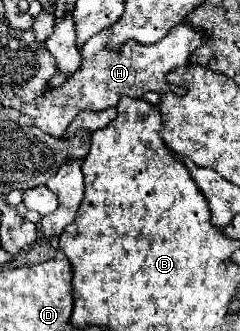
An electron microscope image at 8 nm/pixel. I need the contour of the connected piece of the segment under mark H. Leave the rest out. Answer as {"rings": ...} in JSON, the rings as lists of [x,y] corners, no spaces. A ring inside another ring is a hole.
{"rings":[[[183,23],[183,25],[175,27],[175,31],[171,31],[163,41],[157,41],[153,45],[139,45],[137,41],[127,41],[119,53],[111,53],[105,49],[109,35],[111,35],[111,31],[107,29],[95,37],[91,37],[85,43],[85,47],[81,49],[83,67],[79,69],[79,73],[69,77],[61,87],[39,95],[31,105],[19,107],[21,113],[25,113],[33,119],[35,127],[39,127],[41,131],[45,131],[53,137],[61,137],[61,135],[65,135],[67,127],[71,125],[71,121],[75,119],[77,113],[103,111],[107,107],[117,105],[123,95],[141,97],[147,91],[155,91],[155,93],[171,91],[175,95],[185,95],[185,89],[169,85],[165,75],[169,71],[175,71],[181,65],[187,65],[189,55],[205,41],[205,35],[201,31]]]}

